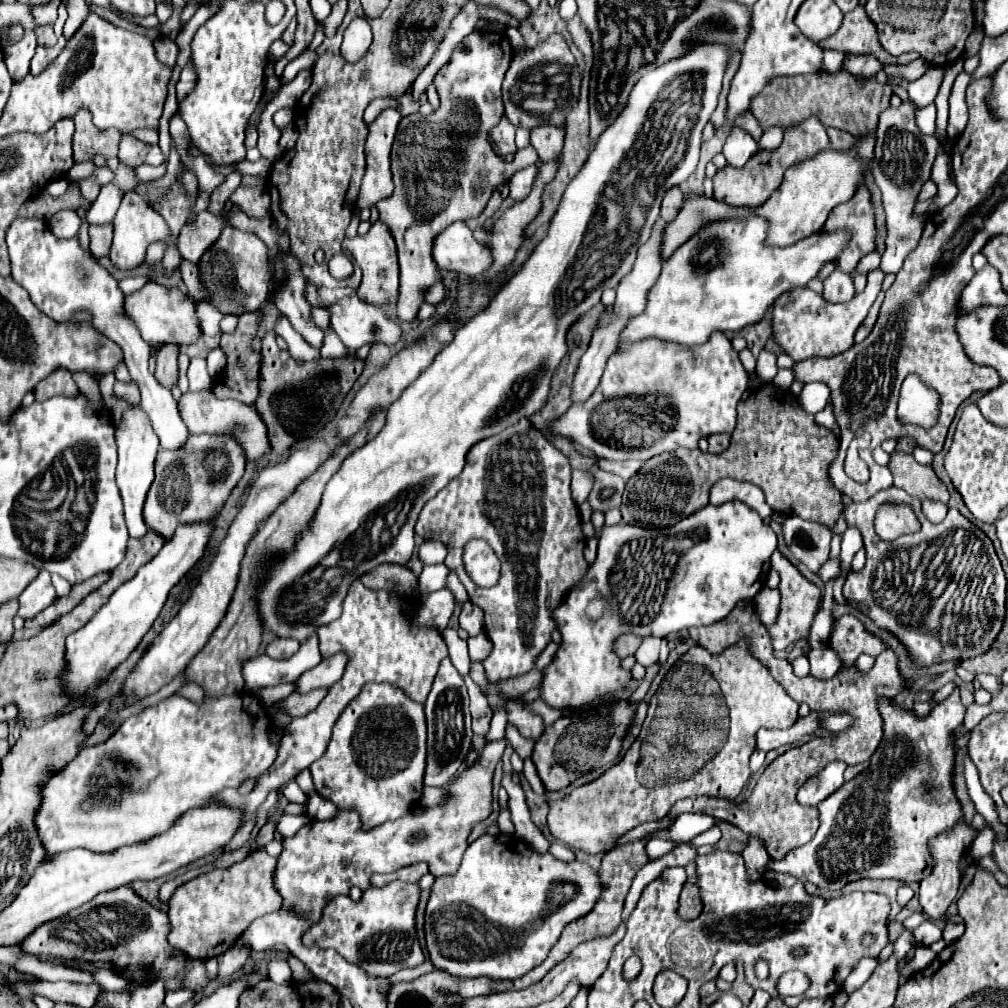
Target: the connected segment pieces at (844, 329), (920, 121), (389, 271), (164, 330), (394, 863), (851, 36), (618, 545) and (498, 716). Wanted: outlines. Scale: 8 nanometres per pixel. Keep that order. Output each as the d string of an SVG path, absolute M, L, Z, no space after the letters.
M875 269L867 275L867 287L863 293L855 295L849 305L837 305L827 303L821 295L813 293L811 289L793 289L789 293L783 293L775 305L773 305L773 337L783 347L785 353L789 353L795 361L803 361L809 357L833 357L843 351L847 351L853 345L853 337L861 321L867 317L869 307L877 299L881 291L885 273L881 269Z
M927 105L923 109L917 109L917 125L923 133L933 135L935 131L935 105Z
M379 219L371 225L369 233L355 239L345 239L345 249L351 251L355 263L363 269L363 281L359 285L359 297L365 297L371 305L387 305L395 303L399 295L399 263L397 263L397 249L389 227Z
M149 281L141 291L125 297L125 315L137 325L137 329L147 345L155 345L155 343L189 345L189 343L193 343L201 335L195 307L197 307L197 303L191 297L183 295L179 289L175 289L175 287L169 289L169 287L163 287L153 281Z
M505 739L489 743L479 759L461 771L459 777L449 785L445 803L423 807L417 815L409 813L397 821L363 829L357 811L339 809L333 819L309 821L303 825L293 837L283 841L283 853L277 859L273 881L275 889L283 897L283 907L297 909L297 913L309 913L309 921L317 923L321 919L321 909L331 897L349 895L353 885L357 885L361 891L367 889L373 873L391 873L425 861L431 875L453 875L459 869L461 857L467 849L469 833L493 811L491 781L503 749Z
M861 5L845 13L841 29L831 37L827 37L825 41L821 41L819 47L843 51L847 55L873 55L883 65L907 65L919 57L919 53L907 53L901 57L885 53L885 49L881 49L881 43L877 39L877 29Z
M729 501L719 507L707 505L669 529L643 529L623 523L603 527L595 563L553 613L557 629L563 635L563 643L553 663L543 669L543 681L539 685L543 691L541 697L549 707L567 711L567 707L579 707L603 697L605 693L623 689L631 681L631 671L623 669L621 659L613 653L613 643L619 635L633 633L641 637L667 637L669 633L681 633L689 627L721 621L741 599L753 599L765 587L769 557L775 549L775 531L741 501Z
M504 709L494 712L490 723L490 730L485 738L485 744L497 741L505 737L505 728L507 726L507 713Z

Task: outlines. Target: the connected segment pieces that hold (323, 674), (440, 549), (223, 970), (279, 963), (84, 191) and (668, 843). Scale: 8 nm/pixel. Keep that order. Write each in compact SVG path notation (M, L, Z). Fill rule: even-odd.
M339 651L331 657L325 657L317 667L305 671L299 679L297 679L297 691L307 693L309 689L319 689L319 687L331 687L333 683L337 683L343 677L345 665L347 665L349 657L345 651Z
M425 541L419 547L417 557L423 561L423 565L443 563L443 559L445 559L445 547L443 545L437 545L437 541Z
M233 947L225 955L221 955L219 957L219 975L221 975L221 979L227 979L233 973L237 973L245 965L247 959L249 959L249 951L247 949L237 949L237 947Z
M271 959L271 961L267 961L267 971L269 971L271 981L275 981L275 983L291 983L291 969L289 969L287 961Z
M91 175L91 177L85 177L85 179L77 179L75 185L79 187L81 197L83 197L85 201L89 201L89 203L95 201L95 197L97 197L97 193L99 193L99 189L101 189L101 185L97 183L97 179L95 179L93 175Z
M655 837L655 839L651 839L651 841L647 843L647 855L649 855L651 859L659 859L659 857L671 853L677 845L681 845L681 843L671 841L671 839L657 839L657 837Z

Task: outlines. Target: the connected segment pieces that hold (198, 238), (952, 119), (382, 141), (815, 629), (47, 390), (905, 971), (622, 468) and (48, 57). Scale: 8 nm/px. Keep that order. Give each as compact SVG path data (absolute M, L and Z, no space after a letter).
M203 211L197 215L197 221L193 225L185 225L177 247L183 255L183 259L191 263L199 263L203 253L217 241L221 225L227 225L221 215L215 215L211 211Z
M963 71L957 75L951 95L949 95L949 139L955 139L961 135L967 123L967 103L965 103L965 89L971 83L971 77Z
M385 109L369 125L369 135L365 143L365 175L357 199L359 207L371 207L393 193L389 153L399 119L401 115L397 113L397 109Z
M829 581L825 585L825 597L821 601L821 611L815 615L815 621L811 625L807 643L811 649L823 647L829 639L829 631L831 631L831 605L833 605L833 581Z
M57 369L49 377L45 377L41 383L35 387L35 399L37 401L47 401L53 395L65 395L73 397L73 393L79 393L75 381L69 377L67 369Z
M917 945L917 955L913 961L909 961L903 969L901 969L901 975L911 975L915 971L921 971L925 969L931 961L933 961L935 953L929 949L929 947L923 947L923 945Z
M599 459L597 465L601 469L605 469L605 471L611 471L611 473L629 473L629 477L633 477L641 469L643 461L607 461L607 459Z
M59 37L59 41L57 41L55 47L51 47L51 49L37 47L37 53L35 53L33 61L31 61L31 73L33 73L33 75L43 73L43 71L49 67L49 63L61 53L61 49L65 47L65 43L67 43L65 37Z

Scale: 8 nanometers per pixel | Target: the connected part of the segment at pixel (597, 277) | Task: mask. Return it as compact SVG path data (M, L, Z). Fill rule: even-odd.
M695 45L685 55L659 65L637 81L621 115L601 133L585 165L567 185L561 205L553 215L545 237L537 243L529 259L509 281L505 281L505 285L493 297L491 305L483 309L479 317L469 319L457 331L453 343L445 347L433 365L429 365L429 369L425 369L421 377L409 385L409 389L405 389L405 393L401 393L401 397L389 407L387 423L381 433L359 453L353 453L343 461L341 469L325 487L321 509L317 509L313 525L305 531L305 537L297 541L297 553L289 553L281 565L273 565L269 581L261 585L259 609L263 625L277 637L293 637L297 641L305 641L309 633L317 631L317 627L341 615L341 599L345 599L345 593L355 579L381 563L405 565L413 555L415 523L423 505L463 471L467 451L475 443L515 425L521 417L529 419L545 407L551 389L551 377L559 369L561 359L567 355L569 327L601 301L603 289L615 289L621 277L629 273L637 253L635 247L647 241L649 231L659 215L661 199L669 191L665 185L673 181L679 185L689 177L689 173L695 171L701 149L701 131L717 107L721 79L729 57L729 45ZM621 177L631 177L625 179L629 181L625 199L637 201L647 209L647 223L641 229L637 243L629 247L621 247L619 237L619 225L623 219L627 219L625 207L607 197L607 189L611 189L611 185Z

